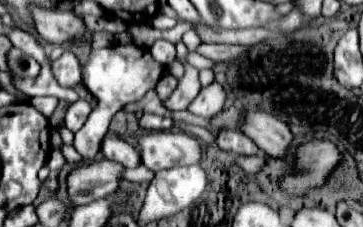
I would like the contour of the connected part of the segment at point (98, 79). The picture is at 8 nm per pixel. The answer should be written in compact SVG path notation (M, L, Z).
M114 44L108 48L92 50L88 54L86 62L82 64L82 82L92 92L92 96L98 100L98 104L88 116L86 124L76 132L76 138L74 138L74 148L84 156L86 162L96 160L96 154L100 150L100 140L108 132L108 126L114 114L122 110L126 104L138 102L144 96L144 92L148 92L148 88L154 88L158 84L160 74L162 74L162 66L158 66L152 60L150 52L134 44L128 44L128 46Z

